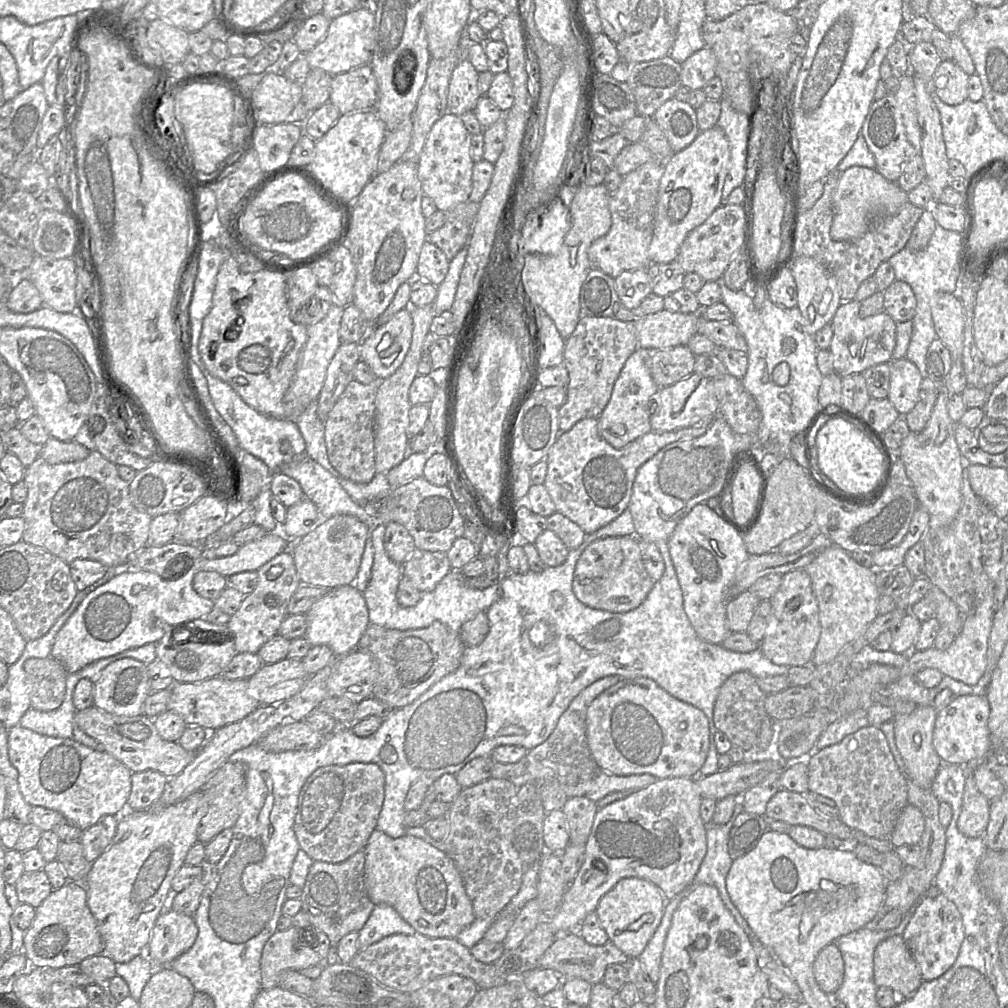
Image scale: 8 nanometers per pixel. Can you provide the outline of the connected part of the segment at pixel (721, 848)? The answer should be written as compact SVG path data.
M739 797L728 822L723 825L713 825L711 823L707 825L707 850L695 875L694 884L712 885L718 889L726 908L732 914L737 924L751 937L752 943L752 938L756 938L756 936L733 904L726 888L726 878L733 862L728 853L729 832L735 819L743 811L743 805Z

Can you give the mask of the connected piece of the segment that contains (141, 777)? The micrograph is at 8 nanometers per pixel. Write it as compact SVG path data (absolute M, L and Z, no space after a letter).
M154 770L132 773L127 810L138 811L152 807L162 795L167 780L165 775Z

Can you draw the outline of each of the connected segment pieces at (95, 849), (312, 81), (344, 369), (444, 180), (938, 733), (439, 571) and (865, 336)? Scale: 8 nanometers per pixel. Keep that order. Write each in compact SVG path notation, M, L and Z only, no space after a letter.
M107 815L83 831L80 843L86 860L93 863L110 845L118 826L119 815Z
M320 68L311 69L302 83L302 102L308 112L329 101L334 76Z
M341 343L328 365L326 377L322 389L317 398L317 415L319 419L324 421L324 437L325 437L325 420L328 416L328 413L331 411L336 401L345 390L346 386L354 379L353 375L354 367L359 360L360 360L359 343Z
M445 113L431 128L418 161L418 177L424 195L435 202L438 210L448 211L469 200L472 192L471 134L460 116Z
M977 690L971 695L955 696L948 705L937 710L932 743L943 763L973 765L991 754L987 726L990 704L984 691Z
M415 549L402 564L402 575L424 593L432 591L451 569L445 552Z
M856 300L842 302L831 322L833 336L829 351L833 356L834 372L841 377L862 374L872 366L892 361L896 344L896 322L884 311L861 317L859 309L860 303Z

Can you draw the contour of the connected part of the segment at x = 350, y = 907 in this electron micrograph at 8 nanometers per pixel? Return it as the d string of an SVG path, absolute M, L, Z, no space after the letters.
M361 849L339 863L314 861L309 869L300 897L302 911L309 917L309 932L321 930L328 937L331 946L336 946L348 933L359 932L375 906L365 890L364 863L365 852Z

